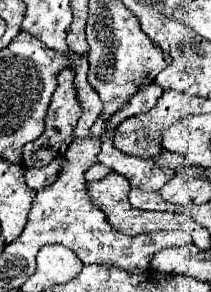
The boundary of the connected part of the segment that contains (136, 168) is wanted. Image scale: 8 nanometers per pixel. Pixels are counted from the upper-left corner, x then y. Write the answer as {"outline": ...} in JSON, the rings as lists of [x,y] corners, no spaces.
{"outline":[[[104,118],[96,120],[90,134],[100,138],[100,144],[104,150],[104,166],[108,166],[110,170],[118,174],[124,174],[132,186],[142,186],[142,190],[160,190],[170,180],[168,170],[154,170],[150,162],[116,150],[112,144],[114,132],[106,126]]]}

